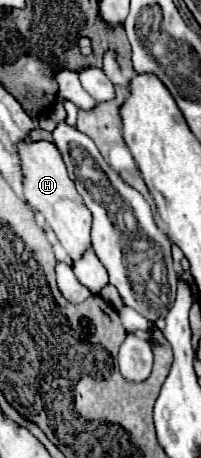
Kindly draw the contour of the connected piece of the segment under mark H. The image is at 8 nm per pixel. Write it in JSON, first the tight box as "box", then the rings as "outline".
{"box":[18,135,92,259],"outline":[[[28,135],[18,141],[18,155],[22,159],[20,173],[22,173],[22,187],[26,201],[46,217],[46,223],[56,233],[58,241],[66,249],[72,259],[78,259],[84,249],[90,247],[90,225],[92,215],[86,209],[82,197],[78,195],[74,183],[70,181],[62,155],[58,153],[56,145],[50,141],[32,141]]]}

